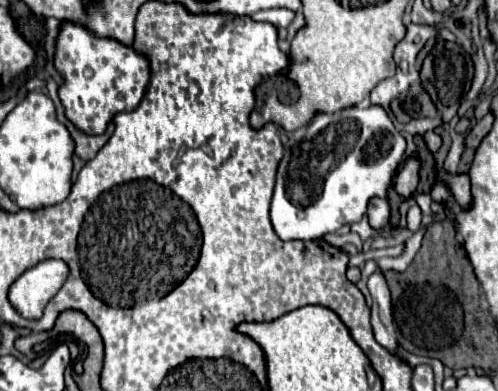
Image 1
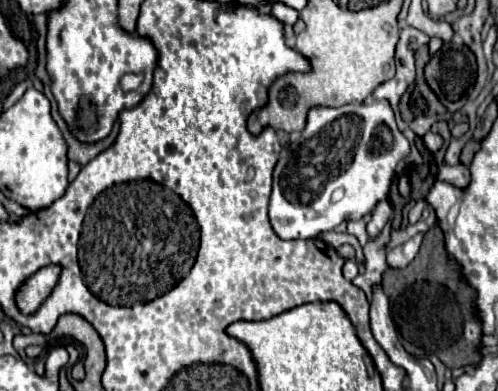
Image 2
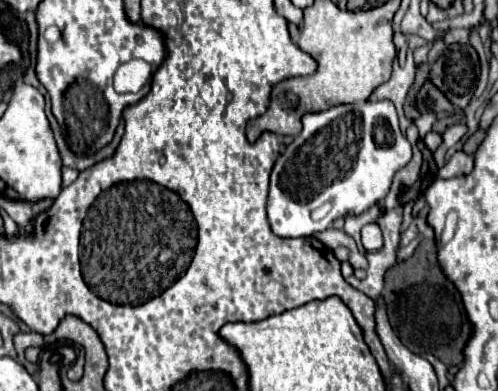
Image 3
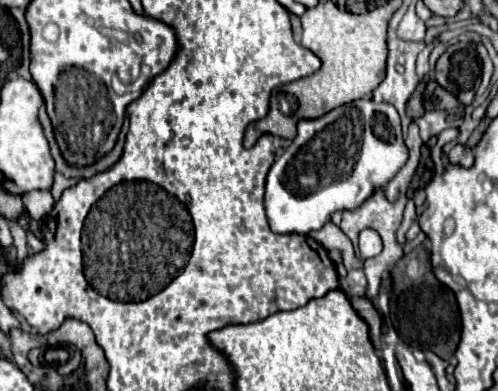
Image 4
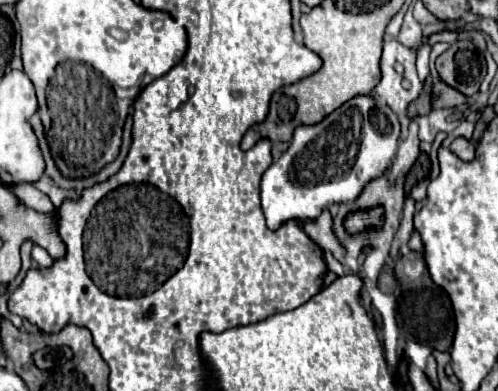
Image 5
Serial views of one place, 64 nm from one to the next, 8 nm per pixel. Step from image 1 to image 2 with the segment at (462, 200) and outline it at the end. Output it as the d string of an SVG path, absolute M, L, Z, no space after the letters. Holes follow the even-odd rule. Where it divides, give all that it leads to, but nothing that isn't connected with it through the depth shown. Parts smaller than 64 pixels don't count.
M442 164L438 168L438 180L448 182L448 184L464 190L470 184L470 168L464 166L464 164L456 164L456 166Z

